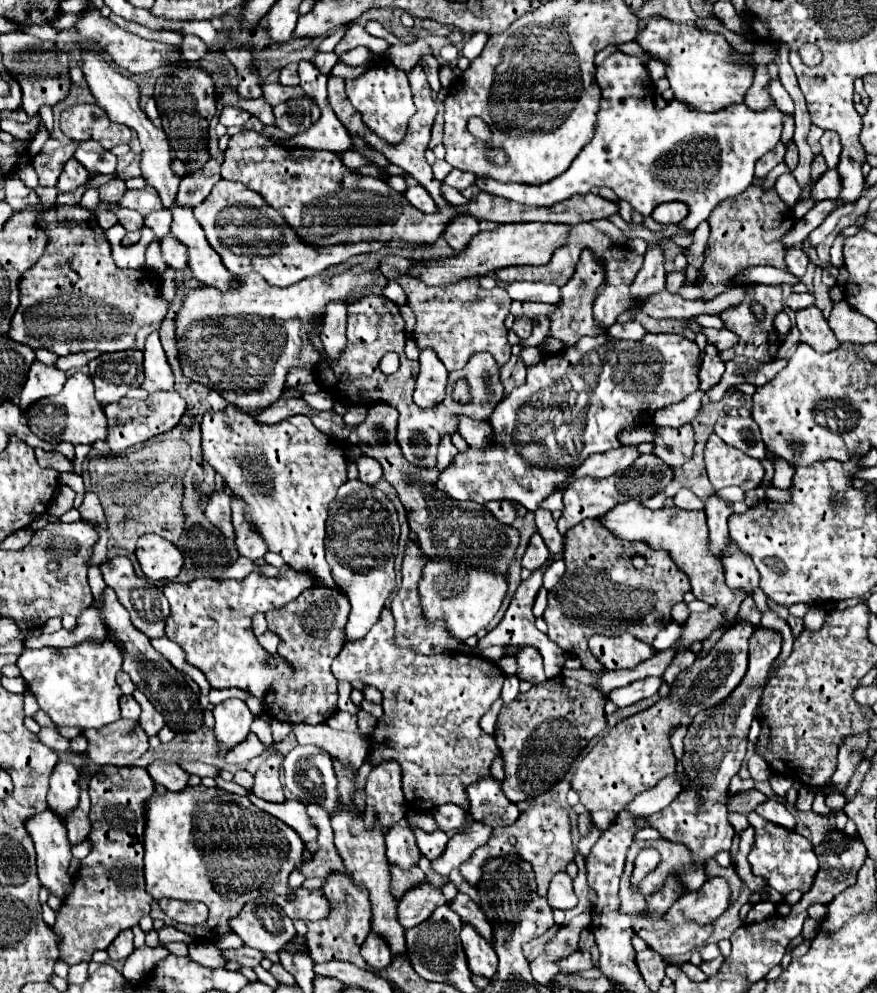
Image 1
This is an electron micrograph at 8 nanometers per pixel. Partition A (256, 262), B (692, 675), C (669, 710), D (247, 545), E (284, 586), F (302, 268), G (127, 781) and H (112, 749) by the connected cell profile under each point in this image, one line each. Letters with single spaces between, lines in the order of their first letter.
A F
B C
D
E
G
H

